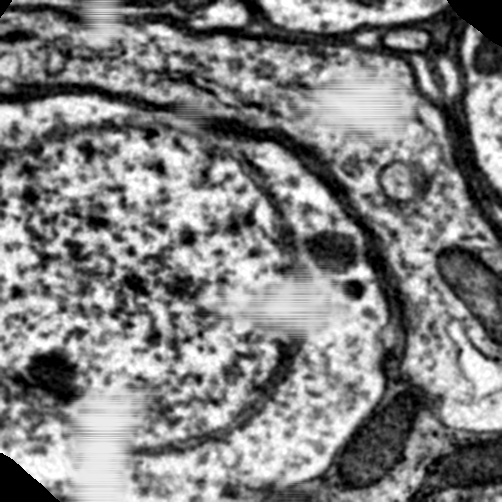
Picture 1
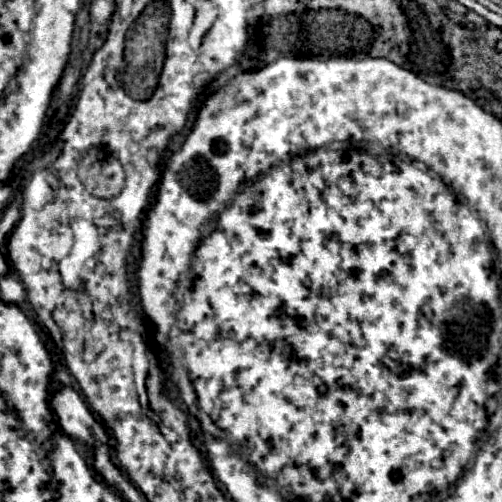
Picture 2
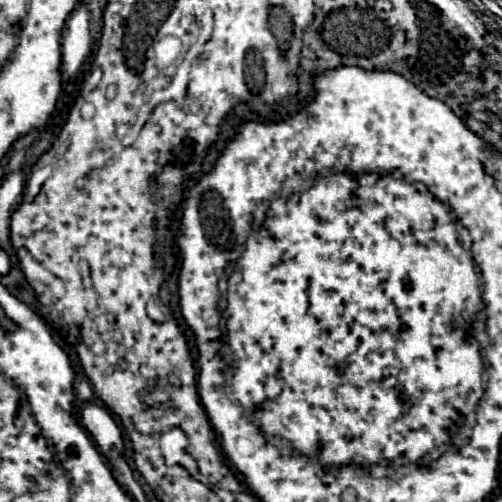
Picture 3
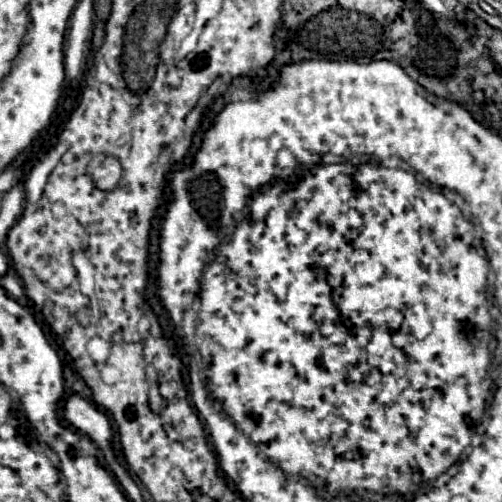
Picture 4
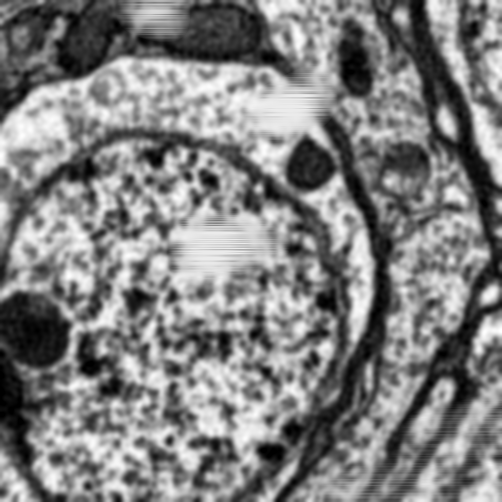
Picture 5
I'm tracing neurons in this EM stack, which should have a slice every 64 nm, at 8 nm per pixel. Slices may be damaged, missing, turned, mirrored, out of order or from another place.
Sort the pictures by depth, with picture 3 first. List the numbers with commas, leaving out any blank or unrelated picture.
3, 4, 1, 2, 5

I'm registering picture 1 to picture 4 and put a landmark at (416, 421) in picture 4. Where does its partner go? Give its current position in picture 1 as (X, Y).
(16, 280)

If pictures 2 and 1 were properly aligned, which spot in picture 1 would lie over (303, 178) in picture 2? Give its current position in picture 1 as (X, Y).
(278, 336)

